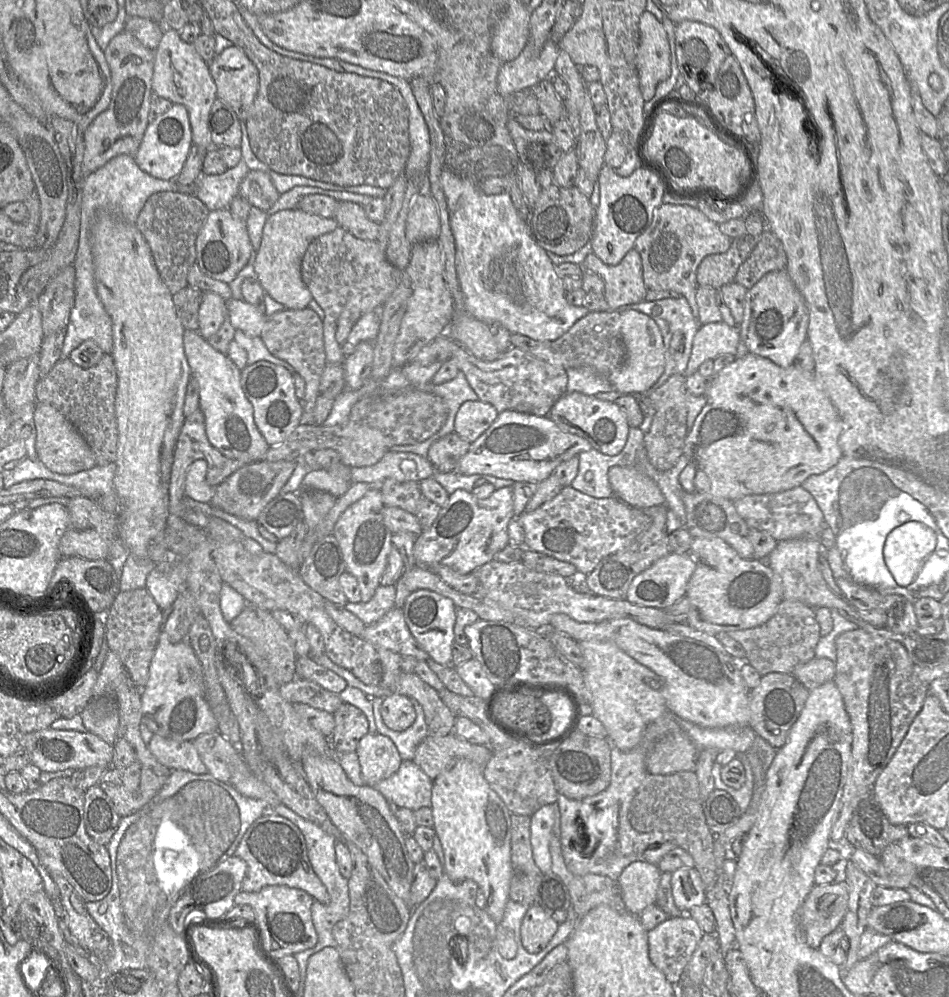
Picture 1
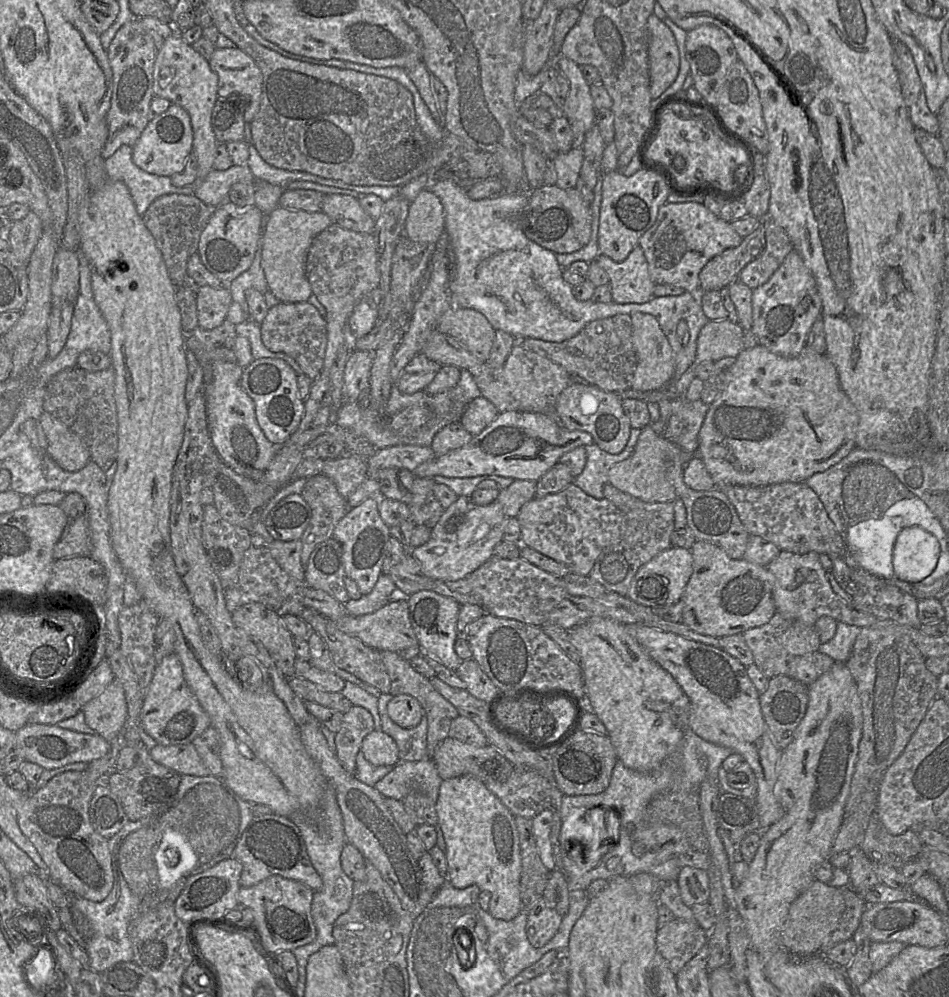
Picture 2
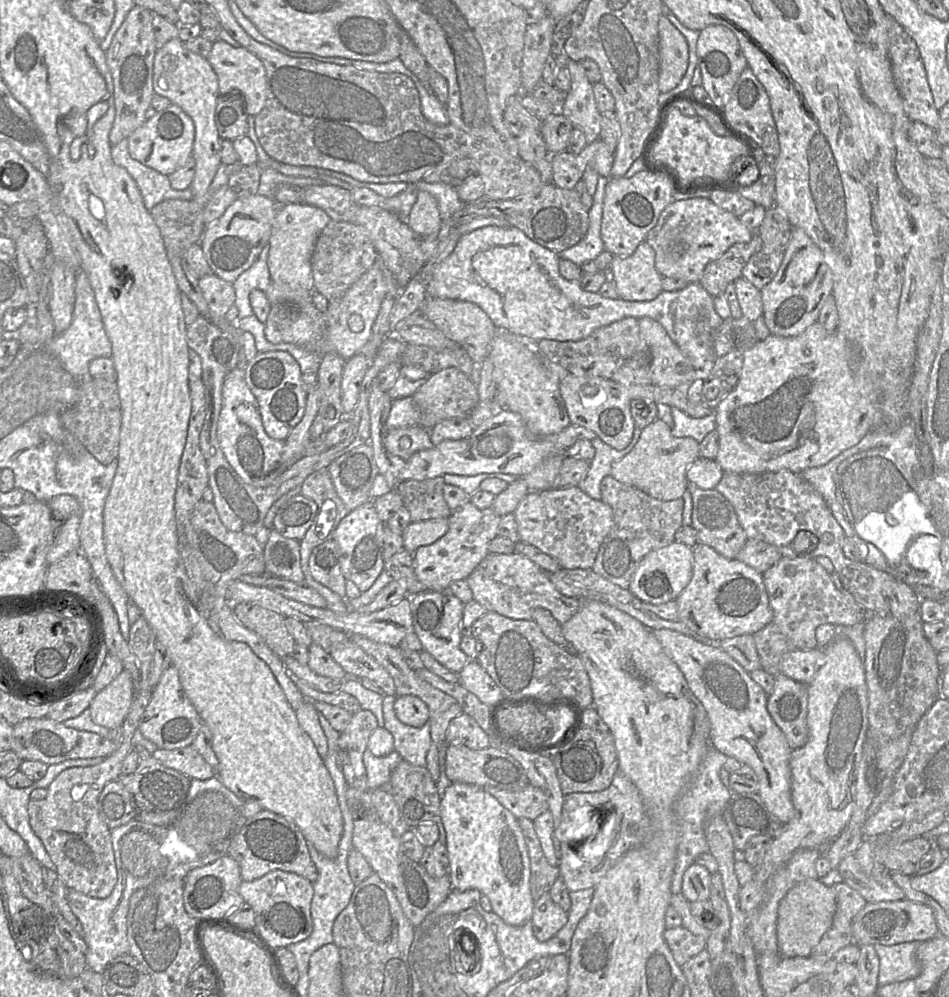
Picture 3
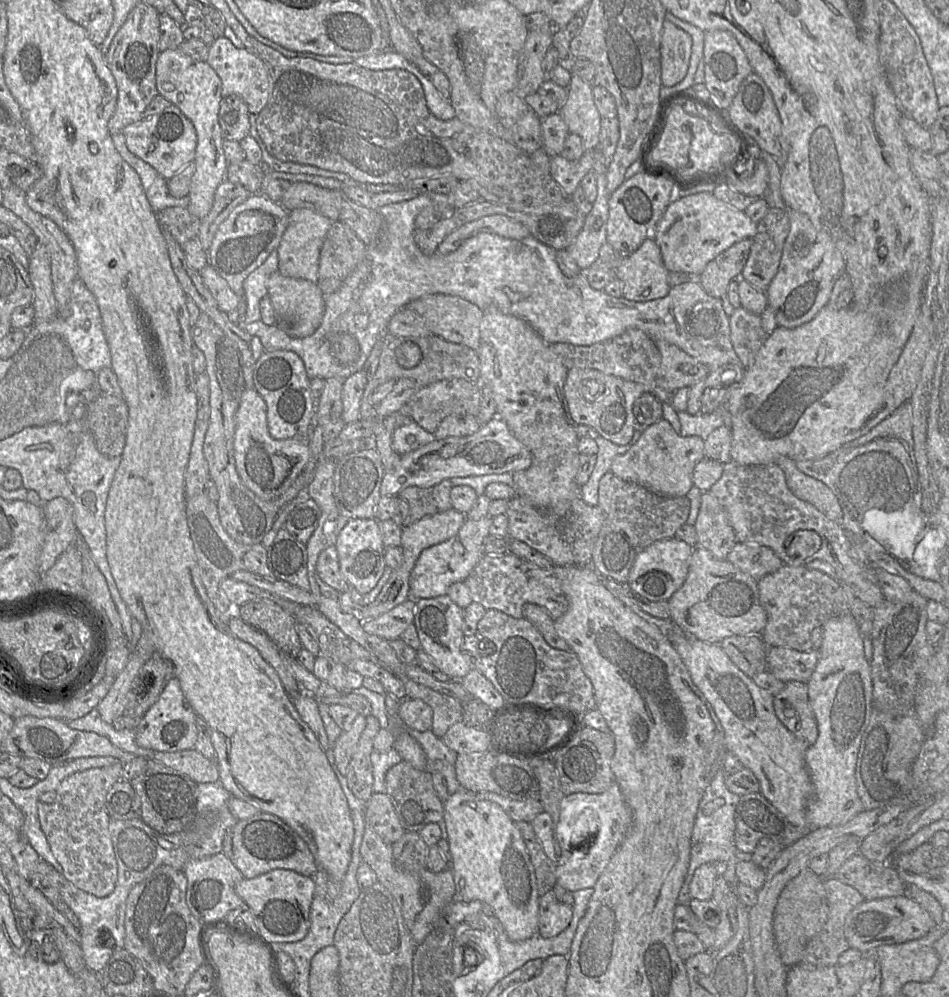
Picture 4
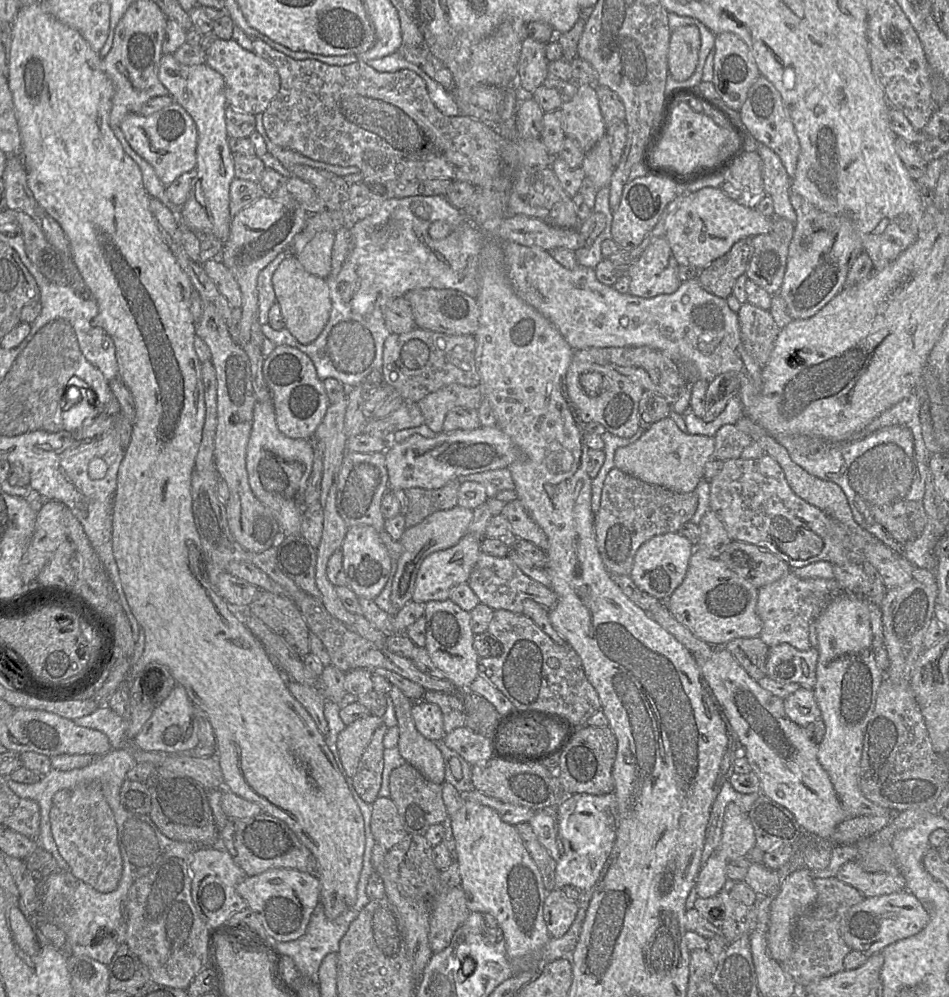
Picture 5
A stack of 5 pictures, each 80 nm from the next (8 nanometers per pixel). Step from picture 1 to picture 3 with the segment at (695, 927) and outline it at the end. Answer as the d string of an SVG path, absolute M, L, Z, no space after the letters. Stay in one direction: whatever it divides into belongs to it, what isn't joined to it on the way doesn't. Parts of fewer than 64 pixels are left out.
M683 926L665 929L663 936L674 960L680 967L704 950L706 946L705 939L692 934Z

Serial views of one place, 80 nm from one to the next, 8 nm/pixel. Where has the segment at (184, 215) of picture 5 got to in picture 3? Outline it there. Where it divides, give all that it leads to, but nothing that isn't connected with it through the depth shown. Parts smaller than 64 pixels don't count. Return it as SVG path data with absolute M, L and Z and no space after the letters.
M173 38L156 50L153 67L153 89L157 95L178 105L193 121L195 138L192 156L196 162L195 174L190 186L193 199L208 200L209 186L221 165L220 141L215 124L215 108L219 97L218 77L208 60L189 51L184 42Z

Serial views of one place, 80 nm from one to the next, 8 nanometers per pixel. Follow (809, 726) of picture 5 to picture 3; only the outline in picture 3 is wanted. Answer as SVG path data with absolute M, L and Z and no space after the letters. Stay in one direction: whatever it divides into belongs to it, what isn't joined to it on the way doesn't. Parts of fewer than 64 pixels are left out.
M783 674L775 676L773 690L767 697L767 710L792 750L808 740L807 703L807 684Z

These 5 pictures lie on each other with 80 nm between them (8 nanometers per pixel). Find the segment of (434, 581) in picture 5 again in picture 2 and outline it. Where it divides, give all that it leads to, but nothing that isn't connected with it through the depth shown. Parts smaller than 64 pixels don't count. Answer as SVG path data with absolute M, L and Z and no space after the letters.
M458 496L432 528L429 541L411 549L412 555L430 578L443 582L467 578L493 556L495 546L503 540L506 519L496 500L488 505L477 505L470 497Z

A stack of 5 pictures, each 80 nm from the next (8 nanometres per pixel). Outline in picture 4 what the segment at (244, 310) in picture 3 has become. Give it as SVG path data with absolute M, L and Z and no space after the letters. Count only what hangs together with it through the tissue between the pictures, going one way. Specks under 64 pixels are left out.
M274 250L267 259L252 271L243 283L246 313L244 323L251 323L261 319L260 300L268 295L267 281L270 275L278 270L278 251Z

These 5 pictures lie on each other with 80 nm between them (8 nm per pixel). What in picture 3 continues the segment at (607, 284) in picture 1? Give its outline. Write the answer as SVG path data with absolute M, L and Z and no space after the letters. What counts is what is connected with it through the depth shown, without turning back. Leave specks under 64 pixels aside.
M641 242L635 252L626 258L614 256L610 266L610 279L615 283L620 299L627 301L651 301L662 291L662 275L655 267L655 251Z

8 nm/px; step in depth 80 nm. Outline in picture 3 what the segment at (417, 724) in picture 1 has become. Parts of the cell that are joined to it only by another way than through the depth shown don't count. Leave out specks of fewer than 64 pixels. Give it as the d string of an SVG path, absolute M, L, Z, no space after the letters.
M384 695L384 728L394 737L395 750L404 761L414 766L426 767L426 757L431 745L430 723L412 727L402 723L394 710L395 696Z

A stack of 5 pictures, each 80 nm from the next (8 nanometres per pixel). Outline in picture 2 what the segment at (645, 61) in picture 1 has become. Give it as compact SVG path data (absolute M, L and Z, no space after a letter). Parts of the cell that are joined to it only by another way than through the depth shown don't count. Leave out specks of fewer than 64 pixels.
M654 13L649 16L647 27L650 94L657 99L677 78L680 54L672 31Z

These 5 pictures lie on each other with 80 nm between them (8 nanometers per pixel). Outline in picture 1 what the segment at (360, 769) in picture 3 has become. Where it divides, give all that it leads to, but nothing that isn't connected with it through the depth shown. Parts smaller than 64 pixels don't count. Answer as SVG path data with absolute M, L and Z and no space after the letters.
M343 703L333 715L335 728L332 738L336 752L355 752L359 740L368 734L369 722L366 715L358 707L348 703Z

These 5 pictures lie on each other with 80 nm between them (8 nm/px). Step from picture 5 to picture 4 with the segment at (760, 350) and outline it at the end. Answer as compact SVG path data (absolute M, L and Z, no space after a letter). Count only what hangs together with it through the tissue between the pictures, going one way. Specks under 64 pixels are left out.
M743 307L734 310L730 316L730 338L745 368L753 365L767 337L760 315L753 314Z

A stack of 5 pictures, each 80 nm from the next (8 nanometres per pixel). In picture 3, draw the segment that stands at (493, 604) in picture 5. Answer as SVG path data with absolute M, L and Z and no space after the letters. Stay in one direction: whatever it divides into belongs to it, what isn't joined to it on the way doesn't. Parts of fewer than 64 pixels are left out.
M489 553L465 580L474 601L487 611L514 620L532 620L533 611L544 608L562 625L578 612L583 602L561 594L550 581L549 573L518 553Z

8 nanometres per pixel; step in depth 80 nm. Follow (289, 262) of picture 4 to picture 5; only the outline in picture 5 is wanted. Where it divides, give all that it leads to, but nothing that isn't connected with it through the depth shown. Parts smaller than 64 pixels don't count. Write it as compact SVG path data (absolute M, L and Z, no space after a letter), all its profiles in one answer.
M317 233L298 253L292 253L303 268L310 274L327 278L331 271L331 254L335 233Z

